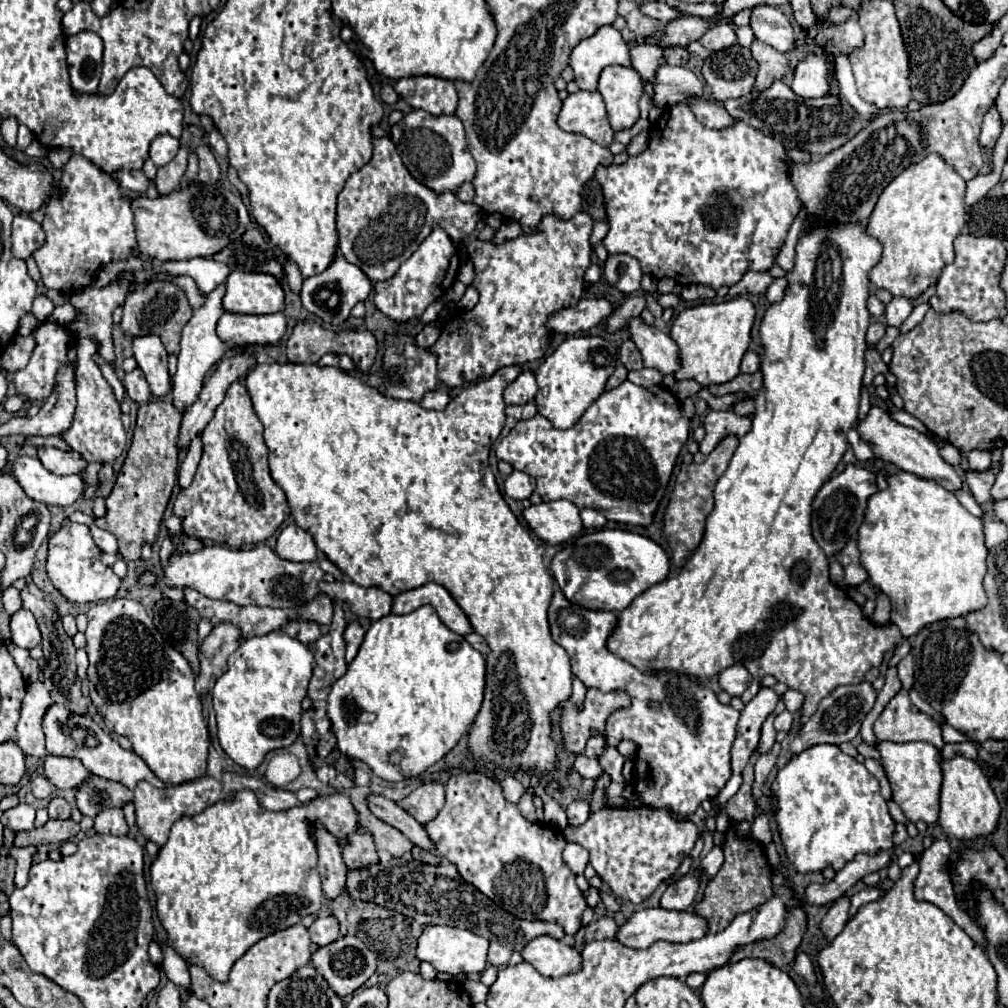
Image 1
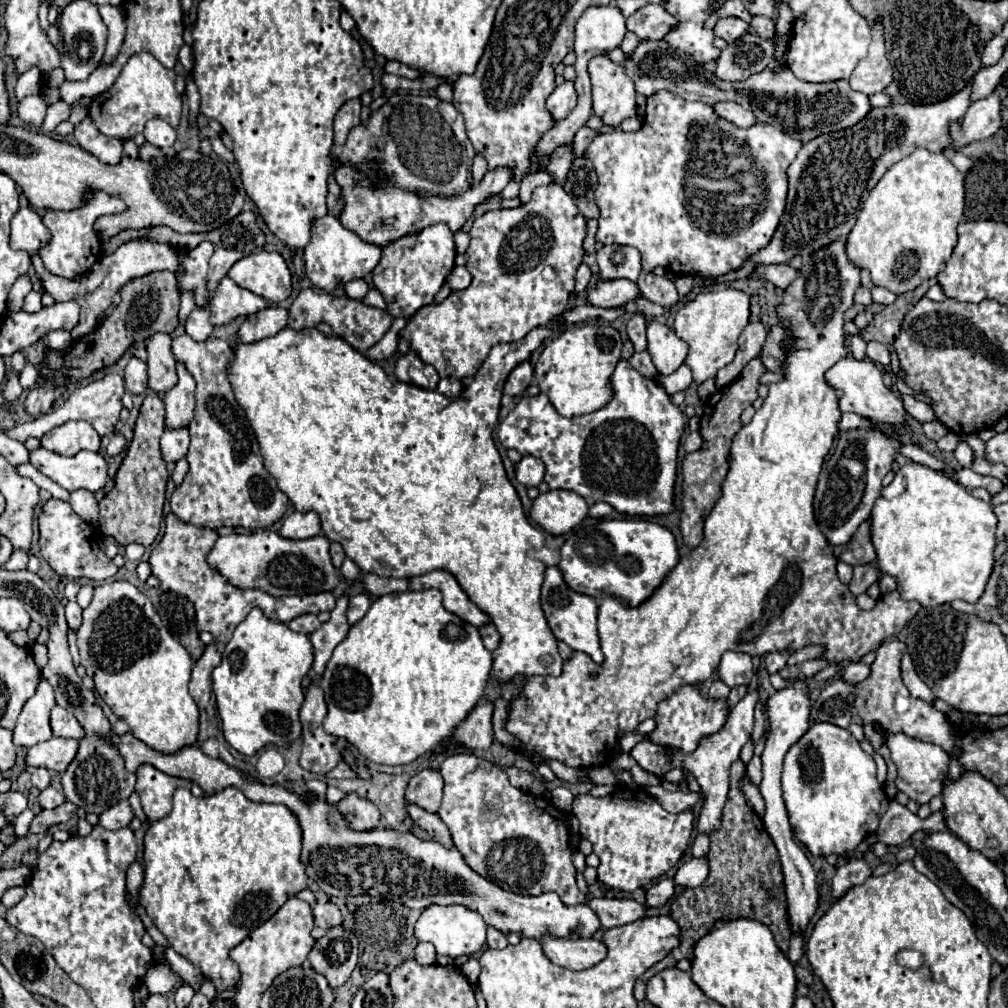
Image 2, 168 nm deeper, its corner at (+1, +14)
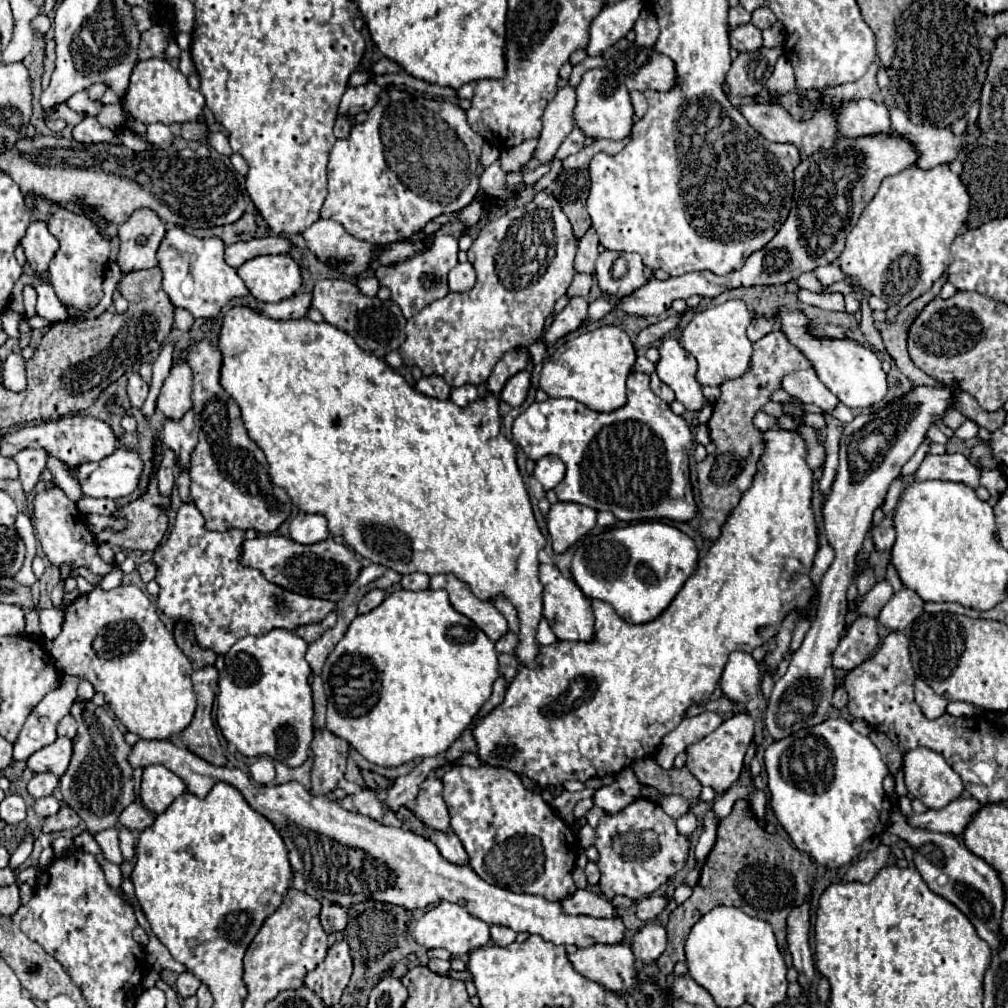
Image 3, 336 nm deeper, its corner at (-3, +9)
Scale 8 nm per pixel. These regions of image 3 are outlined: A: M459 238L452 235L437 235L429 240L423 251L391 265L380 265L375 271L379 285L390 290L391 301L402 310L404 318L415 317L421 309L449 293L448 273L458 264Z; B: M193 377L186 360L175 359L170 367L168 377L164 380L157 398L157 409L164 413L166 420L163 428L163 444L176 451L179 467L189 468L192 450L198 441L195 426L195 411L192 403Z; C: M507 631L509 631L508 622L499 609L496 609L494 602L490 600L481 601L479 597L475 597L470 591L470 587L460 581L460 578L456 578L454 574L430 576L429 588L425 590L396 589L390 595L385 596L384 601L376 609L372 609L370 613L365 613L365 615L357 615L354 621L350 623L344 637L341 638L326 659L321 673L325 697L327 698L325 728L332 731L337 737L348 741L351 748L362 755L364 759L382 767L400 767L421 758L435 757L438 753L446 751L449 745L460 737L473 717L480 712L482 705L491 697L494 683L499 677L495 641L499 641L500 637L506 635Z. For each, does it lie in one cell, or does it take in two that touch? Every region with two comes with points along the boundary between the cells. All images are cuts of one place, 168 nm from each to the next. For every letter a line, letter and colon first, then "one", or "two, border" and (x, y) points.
A: one
B: two, border (192, 408), (178, 419), (167, 418)
C: two, border (428, 588), (442, 588), (447, 593), (449, 604), (467, 616), (494, 642)

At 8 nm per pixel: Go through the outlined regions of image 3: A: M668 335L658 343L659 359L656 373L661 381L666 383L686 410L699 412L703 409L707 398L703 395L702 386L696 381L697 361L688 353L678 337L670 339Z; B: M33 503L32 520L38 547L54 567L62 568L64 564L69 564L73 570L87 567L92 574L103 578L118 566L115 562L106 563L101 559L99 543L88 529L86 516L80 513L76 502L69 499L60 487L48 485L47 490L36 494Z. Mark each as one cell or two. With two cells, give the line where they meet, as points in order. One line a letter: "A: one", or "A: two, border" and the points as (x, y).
A: one
B: one

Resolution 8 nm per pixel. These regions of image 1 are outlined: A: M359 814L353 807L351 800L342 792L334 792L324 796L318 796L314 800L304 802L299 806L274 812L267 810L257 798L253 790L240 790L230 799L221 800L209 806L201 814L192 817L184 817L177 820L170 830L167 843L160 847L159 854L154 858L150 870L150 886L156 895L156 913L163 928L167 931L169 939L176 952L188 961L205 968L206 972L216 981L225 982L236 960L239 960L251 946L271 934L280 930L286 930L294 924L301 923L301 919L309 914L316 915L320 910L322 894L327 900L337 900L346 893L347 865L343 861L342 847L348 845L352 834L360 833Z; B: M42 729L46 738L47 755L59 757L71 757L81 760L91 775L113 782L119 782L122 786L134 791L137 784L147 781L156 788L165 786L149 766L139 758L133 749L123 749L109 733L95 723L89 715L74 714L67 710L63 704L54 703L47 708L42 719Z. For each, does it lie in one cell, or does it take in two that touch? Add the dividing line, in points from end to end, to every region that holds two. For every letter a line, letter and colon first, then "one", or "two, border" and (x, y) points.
A: two, border (342, 846), (329, 831), (318, 824), (313, 829), (319, 888), (322, 893)
B: one

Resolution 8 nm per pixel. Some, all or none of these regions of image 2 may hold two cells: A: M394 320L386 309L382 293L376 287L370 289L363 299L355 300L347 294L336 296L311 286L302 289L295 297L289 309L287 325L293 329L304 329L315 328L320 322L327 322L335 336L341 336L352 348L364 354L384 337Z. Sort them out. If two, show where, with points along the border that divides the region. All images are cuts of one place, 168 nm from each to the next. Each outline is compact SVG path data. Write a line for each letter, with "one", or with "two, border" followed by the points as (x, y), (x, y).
A: two, border (363, 299), (364, 302), (373, 307), (380, 307), (386, 310)

